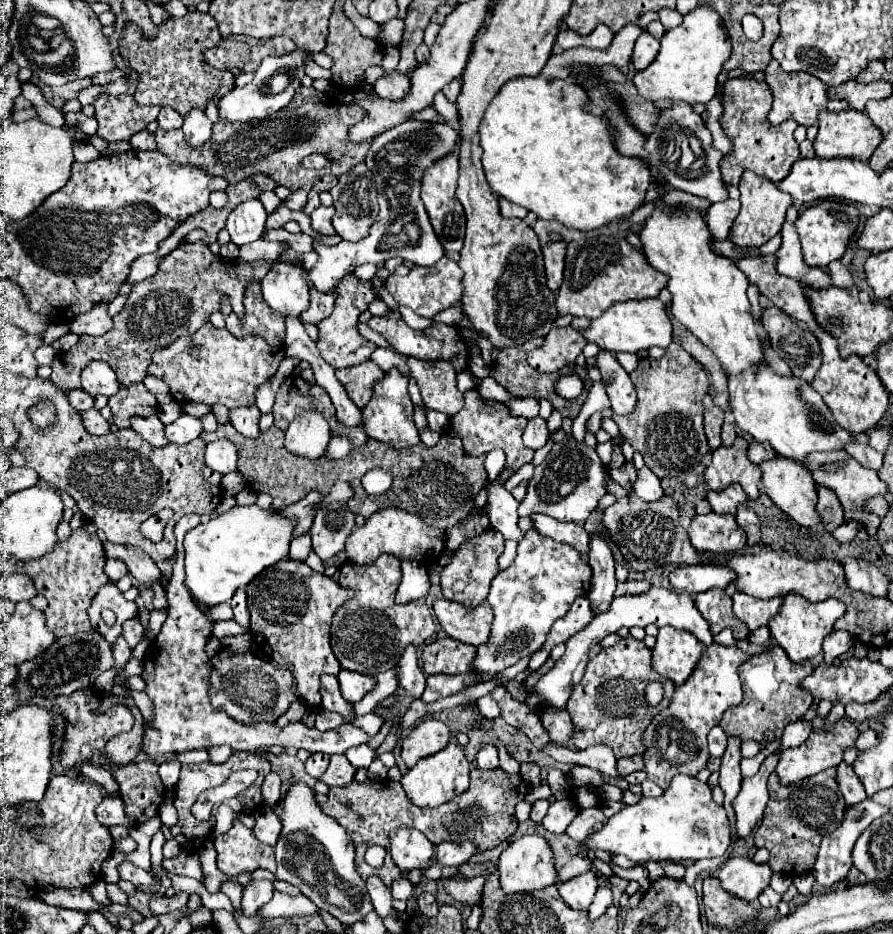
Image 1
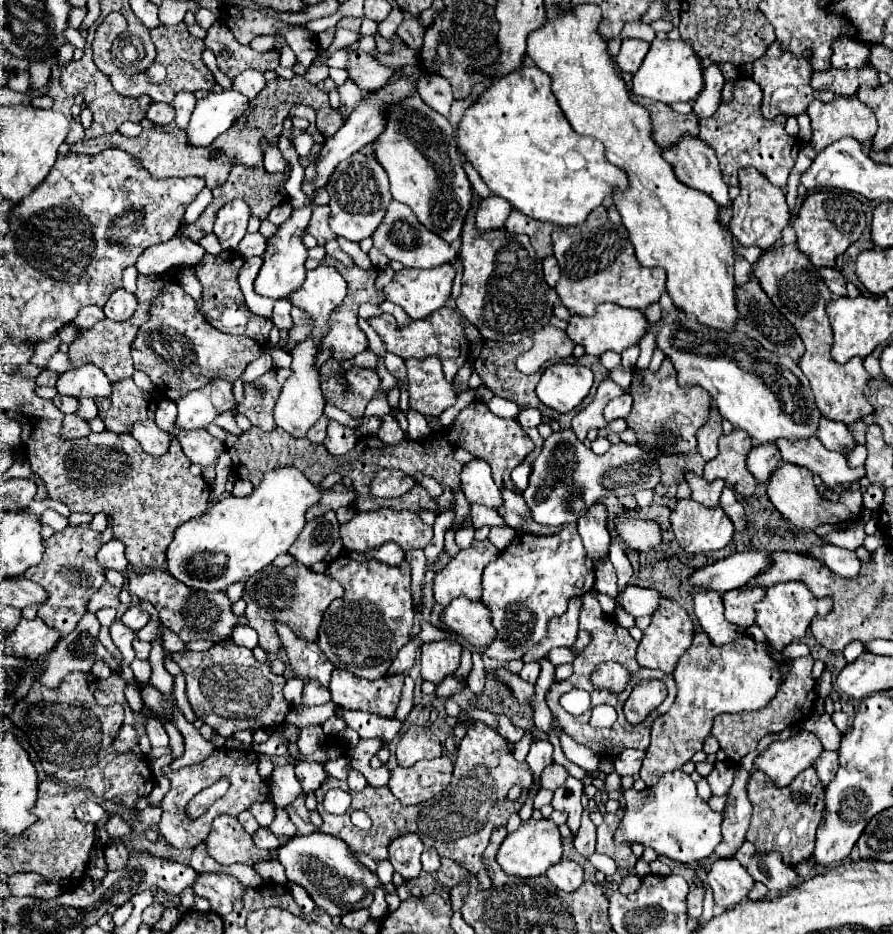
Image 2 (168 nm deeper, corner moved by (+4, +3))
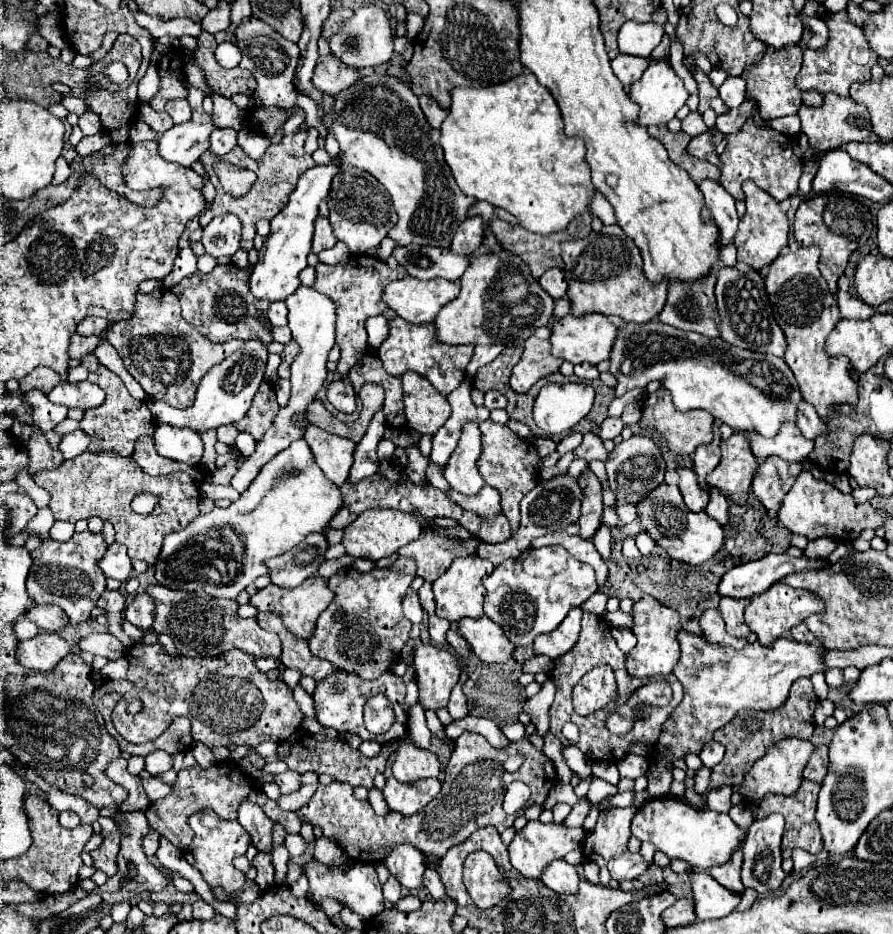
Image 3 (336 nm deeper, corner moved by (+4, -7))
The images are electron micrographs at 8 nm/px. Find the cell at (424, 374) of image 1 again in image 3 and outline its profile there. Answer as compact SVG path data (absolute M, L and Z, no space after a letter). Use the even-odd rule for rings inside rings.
M409 372L401 376L405 418L411 430L433 436L451 416L451 406L423 376Z

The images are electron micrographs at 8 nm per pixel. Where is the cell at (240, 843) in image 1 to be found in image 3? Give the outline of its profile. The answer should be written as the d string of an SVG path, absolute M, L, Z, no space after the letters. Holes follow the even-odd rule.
M207 810L193 814L189 818L189 824L195 832L191 846L189 846L189 854L193 854L191 866L201 872L203 880L211 888L223 888L229 894L239 892L245 886L245 874L239 872L231 862L235 856L241 856L247 852L247 848L251 844L251 836L247 834L247 830L243 830L243 826L237 820L223 820L215 812L207 812Z

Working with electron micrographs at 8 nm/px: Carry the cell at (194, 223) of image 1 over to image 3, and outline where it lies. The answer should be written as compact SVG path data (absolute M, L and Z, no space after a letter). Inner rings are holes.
M299 130L299 132L295 132L295 134L287 134L287 136L283 136L283 140L281 140L279 144L271 144L271 146L267 148L267 152L265 152L267 158L261 158L261 160L249 158L239 146L235 146L235 148L227 154L227 156L239 156L239 158L233 160L233 164L243 166L243 168L249 168L249 170L253 170L253 172L257 174L257 182L255 182L253 190L251 190L249 194L245 194L243 198L231 198L231 196L227 196L227 194L223 194L221 184L219 184L217 176L215 176L213 170L211 170L211 156L207 156L204 152L203 155L205 156L203 156L199 162L205 166L207 172L211 172L213 186L217 186L217 196L215 196L215 202L211 204L211 210L205 210L205 212L201 214L201 218L199 218L199 220L201 220L201 226L207 226L207 222L211 222L211 220L213 220L215 216L219 216L219 214L231 212L231 214L237 214L239 220L243 222L243 226L245 226L245 230L247 230L247 242L253 242L253 238L255 238L255 222L261 220L261 218L275 218L275 216L287 206L289 194L295 190L297 178L299 178L305 170L309 170L309 168L315 166L315 160L304 150L305 138L307 138L307 132L303 132L303 130Z

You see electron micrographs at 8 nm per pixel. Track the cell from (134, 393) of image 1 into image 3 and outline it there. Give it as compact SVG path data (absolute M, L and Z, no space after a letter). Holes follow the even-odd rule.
M101 366L99 376L95 376L95 382L105 390L107 398L99 408L85 410L83 420L79 422L79 428L89 434L91 444L87 450L91 452L117 452L119 456L131 456L135 448L135 440L139 436L151 436L155 430L155 420L151 418L151 412L147 410L145 402L131 398L127 388L123 386L121 378L113 372L109 372L105 366Z

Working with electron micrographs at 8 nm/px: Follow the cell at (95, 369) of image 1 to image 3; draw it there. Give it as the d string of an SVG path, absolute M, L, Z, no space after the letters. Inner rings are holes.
M59 382L59 386L55 386L49 392L49 400L53 404L61 404L67 408L97 408L103 404L105 400L105 392L95 384L95 382Z

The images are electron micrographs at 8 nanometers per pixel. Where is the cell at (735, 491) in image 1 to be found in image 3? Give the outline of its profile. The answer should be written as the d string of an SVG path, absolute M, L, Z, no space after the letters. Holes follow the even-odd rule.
M679 468L677 474L679 474L679 490L683 494L683 500L685 500L687 508L691 512L705 510L705 506L709 502L709 494L699 488L695 472L691 468Z

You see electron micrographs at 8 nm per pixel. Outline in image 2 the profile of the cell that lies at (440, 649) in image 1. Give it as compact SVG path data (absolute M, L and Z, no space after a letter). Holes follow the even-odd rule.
M455 640L427 642L421 646L421 664L423 680L439 684L447 674L453 674L459 668L463 646Z

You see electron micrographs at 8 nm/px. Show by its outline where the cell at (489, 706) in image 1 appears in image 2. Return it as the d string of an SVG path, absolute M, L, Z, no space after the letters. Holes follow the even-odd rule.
M473 654L473 670L467 678L467 684L471 688L473 694L483 694L485 692L485 668L483 668L483 660L481 660L481 654Z

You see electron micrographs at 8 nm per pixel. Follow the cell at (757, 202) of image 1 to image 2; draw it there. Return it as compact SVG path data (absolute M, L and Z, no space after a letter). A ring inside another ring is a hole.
M743 168L739 170L739 188L741 194L733 200L733 218L729 224L729 230L743 246L759 246L767 250L781 238L781 230L789 222L789 208L785 204L785 192L771 182L765 180L763 174L759 174L755 168Z

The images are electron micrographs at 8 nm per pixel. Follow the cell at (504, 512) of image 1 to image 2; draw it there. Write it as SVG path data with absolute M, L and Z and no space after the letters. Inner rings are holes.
M471 460L463 466L461 486L469 504L483 504L493 510L503 506L501 488L493 484L491 468L485 460Z

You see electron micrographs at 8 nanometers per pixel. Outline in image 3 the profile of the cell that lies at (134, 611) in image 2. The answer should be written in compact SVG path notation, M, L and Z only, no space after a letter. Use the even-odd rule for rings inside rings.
M139 592L133 598L133 602L127 606L125 620L129 620L133 626L147 632L147 630L151 630L153 618L155 618L155 600L149 594Z

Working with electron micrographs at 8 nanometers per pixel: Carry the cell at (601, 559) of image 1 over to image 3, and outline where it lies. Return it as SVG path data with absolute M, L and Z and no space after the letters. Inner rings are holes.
M585 468L579 476L579 486L583 490L581 498L581 516L579 516L579 536L581 538L593 538L601 524L603 514L603 496L601 496L601 482L597 476Z

